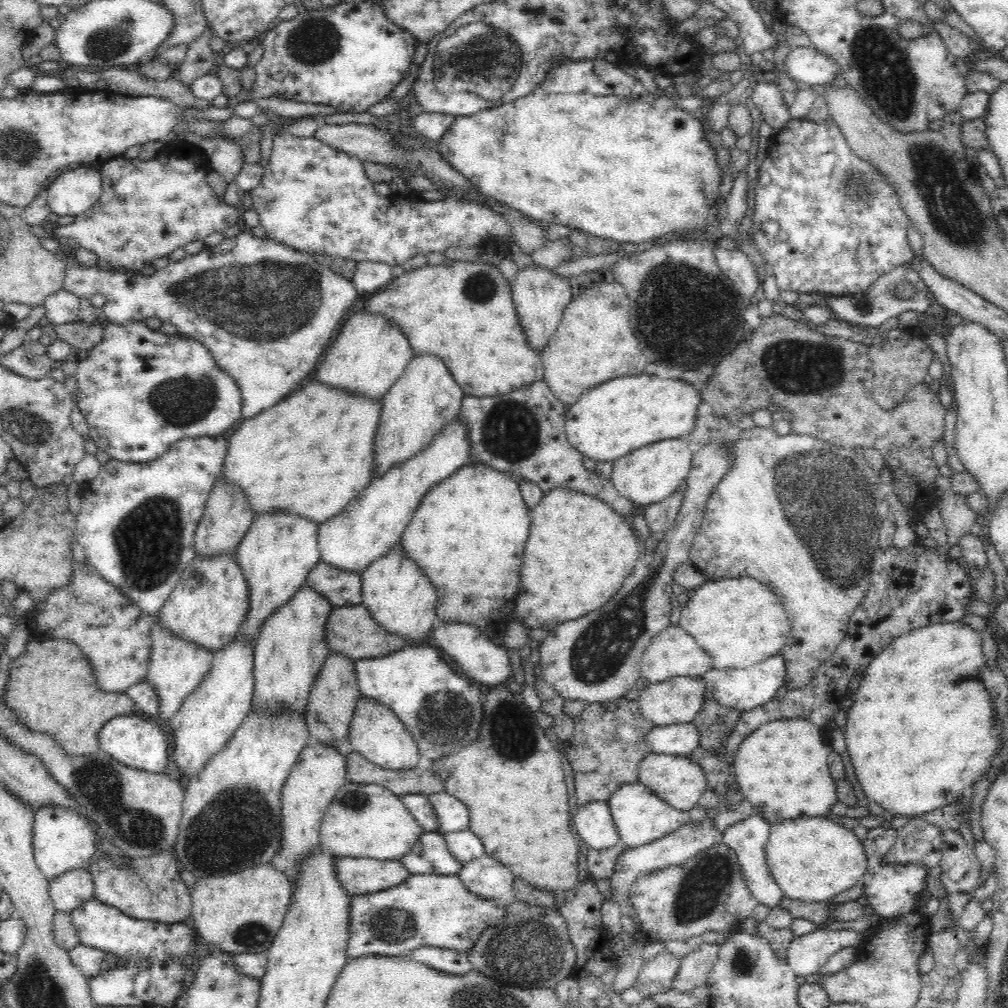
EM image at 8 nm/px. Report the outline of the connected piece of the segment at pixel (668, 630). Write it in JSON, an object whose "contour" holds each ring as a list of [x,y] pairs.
{"contour":[[[670,625],[656,635],[641,658],[641,676],[647,678],[650,683],[658,683],[679,676],[699,678],[712,669],[712,660],[708,657],[708,653],[705,653],[696,644],[694,638],[687,635],[679,625]]]}

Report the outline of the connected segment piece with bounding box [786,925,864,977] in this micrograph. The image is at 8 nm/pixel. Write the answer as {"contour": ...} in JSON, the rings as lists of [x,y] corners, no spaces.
{"contour":[[[820,925],[800,936],[794,936],[787,950],[786,961],[797,977],[819,973],[819,968],[840,948],[856,947],[863,940],[863,932],[853,929],[833,930]]]}

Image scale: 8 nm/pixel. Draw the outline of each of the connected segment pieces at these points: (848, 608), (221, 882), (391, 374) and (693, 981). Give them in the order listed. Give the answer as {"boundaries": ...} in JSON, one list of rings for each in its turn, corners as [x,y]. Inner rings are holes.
{"boundaries":[[[[755,426],[748,430],[736,431],[723,441],[726,441],[726,453],[732,457],[732,466],[722,476],[722,480],[712,488],[712,492],[709,492],[700,528],[698,528],[694,542],[690,547],[689,563],[694,565],[707,580],[741,576],[752,577],[766,585],[780,598],[780,602],[784,604],[785,611],[788,612],[787,615],[791,620],[788,646],[784,646],[784,650],[782,650],[784,666],[786,667],[785,685],[788,690],[800,688],[810,682],[816,669],[830,658],[832,652],[842,642],[850,616],[868,590],[871,562],[876,549],[878,549],[879,530],[883,520],[890,514],[889,501],[883,498],[888,489],[881,484],[880,471],[876,472],[876,467],[870,466],[864,459],[862,451],[856,451],[855,447],[839,447],[814,436],[794,434],[793,432],[785,436],[778,435],[772,426]]],[[[269,863],[259,864],[258,866],[246,869],[236,874],[227,874],[222,876],[212,876],[212,878],[206,878],[206,880],[196,880],[194,887],[190,890],[191,893],[191,917],[194,919],[194,926],[199,935],[204,940],[216,946],[220,946],[220,950],[225,953],[240,954],[240,953],[266,953],[275,936],[278,934],[280,927],[282,926],[284,917],[287,915],[288,907],[291,905],[293,898],[293,888],[290,886],[288,877],[284,876],[284,872],[278,871],[278,869],[272,867]]],[[[361,309],[354,310],[345,319],[339,327],[340,333],[334,344],[329,344],[316,366],[316,374],[311,375],[310,380],[330,388],[342,389],[356,397],[382,399],[413,358],[410,343],[400,327],[388,323],[382,315],[366,313]]],[[[703,942],[680,959],[678,973],[673,977],[670,989],[689,993],[707,984],[710,972],[719,955],[718,943]]]]}

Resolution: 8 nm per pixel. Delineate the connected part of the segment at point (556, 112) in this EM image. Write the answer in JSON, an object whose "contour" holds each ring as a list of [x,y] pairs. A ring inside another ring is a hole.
{"contour":[[[538,86],[530,94],[518,100],[512,100],[512,104],[504,103],[499,107],[484,109],[470,116],[455,116],[452,124],[446,128],[446,132],[439,140],[439,153],[452,169],[458,171],[460,175],[464,175],[464,178],[468,179],[468,183],[472,183],[472,187],[476,187],[476,191],[529,216],[531,220],[535,219],[546,226],[568,226],[571,230],[584,232],[590,237],[613,240],[620,244],[628,242],[640,244],[658,240],[658,238],[664,238],[666,234],[682,232],[682,230],[688,230],[684,236],[690,236],[690,232],[692,235],[702,234],[706,230],[706,225],[713,223],[712,216],[716,216],[718,210],[724,210],[724,204],[722,206],[720,203],[716,204],[721,167],[716,161],[716,151],[706,141],[706,133],[706,127],[700,116],[676,107],[666,106],[663,103],[648,105],[639,100],[618,96],[597,97],[590,93],[548,94],[542,92]]]}

